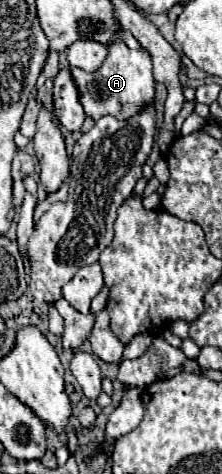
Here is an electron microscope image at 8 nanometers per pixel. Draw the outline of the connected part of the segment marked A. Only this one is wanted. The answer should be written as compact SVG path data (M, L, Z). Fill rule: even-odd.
M115 40L109 46L109 56L105 58L103 66L97 72L83 72L81 68L69 68L79 88L79 102L83 104L85 116L93 118L95 122L103 114L111 114L117 120L127 120L139 114L145 106L149 106L155 98L155 80L151 72L151 56L147 50L131 50L125 42Z

